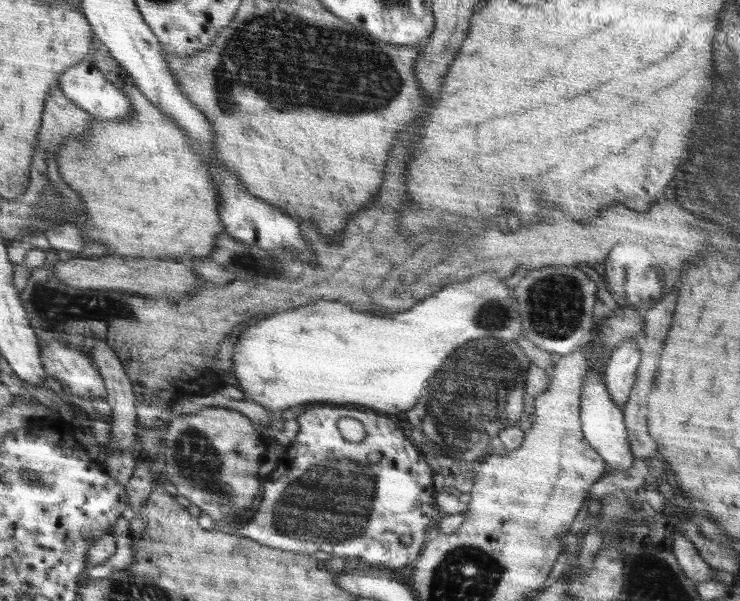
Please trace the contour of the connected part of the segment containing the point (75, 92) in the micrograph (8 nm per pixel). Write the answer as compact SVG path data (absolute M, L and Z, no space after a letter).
M91 57L63 73L59 86L67 93L68 98L74 100L82 108L87 109L98 120L119 121L120 119L127 119L135 111L134 105L131 104L123 89L112 83L98 65L94 64Z

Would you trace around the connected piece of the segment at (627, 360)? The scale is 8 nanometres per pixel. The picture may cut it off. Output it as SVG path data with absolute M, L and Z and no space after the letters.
M625 340L613 350L604 370L610 395L622 409L630 399L632 386L635 386L636 370L639 370L638 360L640 360L638 344Z

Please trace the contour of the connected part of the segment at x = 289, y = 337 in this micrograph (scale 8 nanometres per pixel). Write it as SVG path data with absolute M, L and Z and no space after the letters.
M485 272L464 282L441 288L412 308L394 315L364 314L334 300L317 300L292 310L272 312L246 327L234 347L234 374L245 400L258 402L264 409L283 411L290 406L314 400L356 402L382 412L398 414L416 404L424 382L443 366L448 356L472 339L495 337L504 341L522 338L522 315L514 288L504 285L506 278Z

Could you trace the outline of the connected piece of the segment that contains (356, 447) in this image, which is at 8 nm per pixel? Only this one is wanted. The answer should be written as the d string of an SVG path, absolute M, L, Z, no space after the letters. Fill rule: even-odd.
M320 406L320 408L310 408L306 412L301 413L296 419L299 422L300 429L295 436L295 440L287 446L287 451L280 458L279 465L268 475L268 480L264 482L264 494L260 500L260 506L255 513L255 517L250 519L247 523L240 522L240 528L238 528L238 534L255 540L260 545L264 545L270 548L277 548L284 551L300 552L307 555L314 556L314 553L318 550L322 552L328 552L333 557L345 558L349 561L364 560L368 564L376 564L376 566L388 566L388 568L402 568L410 564L413 560L418 558L418 555L422 551L422 544L424 544L424 532L428 528L428 524L438 516L439 510L434 508L435 502L435 488L433 485L434 470L428 465L428 463L420 462L420 454L418 448L412 446L404 434L394 426L392 420L384 418L384 416L378 416L376 412L370 412L370 410L352 410L352 408L330 408L330 406ZM346 416L352 416L356 420L360 420L364 424L364 430L366 436L364 440L360 442L350 442L344 440L340 429L338 428L338 420L340 418L346 418ZM369 453L380 453L382 458L377 463L372 463L368 460ZM408 534L412 538L412 542L405 546L399 541L400 536Z

